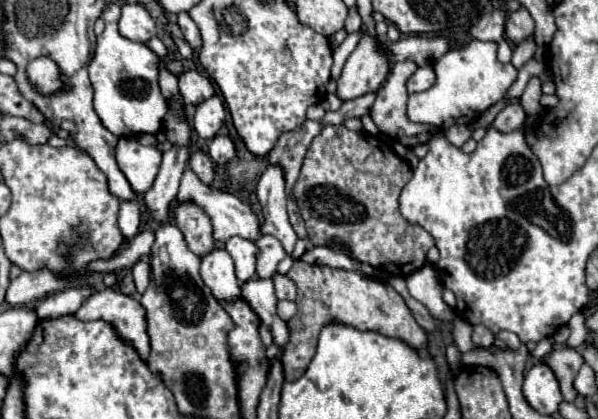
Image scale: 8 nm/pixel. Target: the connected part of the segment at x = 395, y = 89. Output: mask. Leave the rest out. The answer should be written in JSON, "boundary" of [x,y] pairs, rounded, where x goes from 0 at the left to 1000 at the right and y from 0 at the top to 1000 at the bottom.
{"boundary":[[[671,146],[671,150],[661,150],[651,169],[651,184],[647,193],[637,203],[637,212],[630,217],[630,236],[620,255],[620,284],[624,294],[634,303],[634,313],[654,332],[661,332],[664,341],[677,346],[677,351],[694,351],[694,346],[704,346],[704,341],[714,341],[727,317],[731,308],[727,303],[717,303],[717,298],[701,298],[701,294],[687,294],[677,274],[677,246],[681,246],[681,189],[697,169],[697,155],[691,146]]]}

